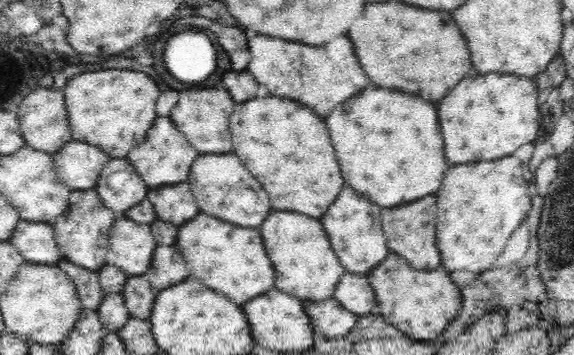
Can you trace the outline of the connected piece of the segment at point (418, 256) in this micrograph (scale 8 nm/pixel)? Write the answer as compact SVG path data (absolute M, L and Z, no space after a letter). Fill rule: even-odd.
M436 195L412 201L408 205L382 209L382 227L391 252L402 256L412 268L417 270L434 270L442 266L442 258L436 247Z

